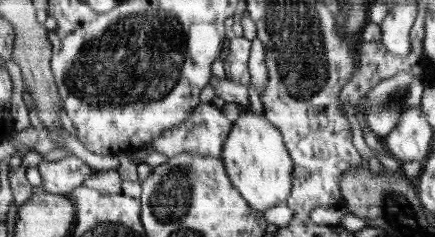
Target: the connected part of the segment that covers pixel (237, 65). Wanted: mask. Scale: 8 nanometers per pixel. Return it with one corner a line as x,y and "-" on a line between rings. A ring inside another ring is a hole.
236,37
231,40
231,50
224,62
226,78
230,81
242,85
250,83
248,60
251,45
252,42
245,37

